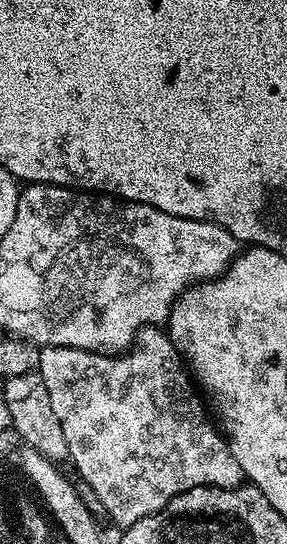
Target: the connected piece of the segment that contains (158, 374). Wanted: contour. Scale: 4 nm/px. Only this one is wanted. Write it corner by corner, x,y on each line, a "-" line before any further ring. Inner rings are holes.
145,326
143,330
136,333
135,342
127,350
117,354
70,348
69,346
45,346
40,352
38,373
46,384
46,392
50,392
50,405
54,408
55,414
58,415
58,420
62,423
62,432
66,436
70,462
76,465
76,470
80,473
81,478
96,493
97,498
104,505
105,512
120,525
120,528
133,526
135,522
142,520
148,514
158,512
166,503
174,500
174,496
178,496
190,488
198,488
199,486
234,488
245,481
238,460
234,460
234,452
230,452
228,439
218,429
217,423
213,421
210,414
210,419
208,419
208,414
204,411
203,404
200,403
201,395
186,369
184,359
180,357
180,349
168,339
167,333
163,329
155,326

